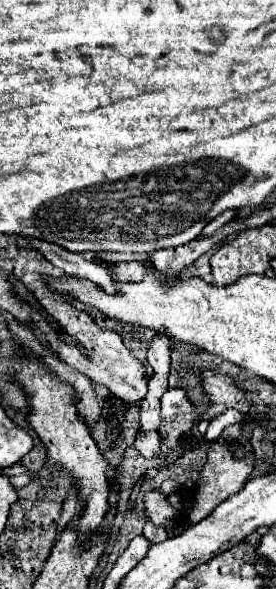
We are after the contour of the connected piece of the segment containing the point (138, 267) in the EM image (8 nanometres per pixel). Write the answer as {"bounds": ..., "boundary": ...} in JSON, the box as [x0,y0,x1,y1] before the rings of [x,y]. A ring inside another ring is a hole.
{"bounds":[114,261,148,283],"boundary":[[[124,261],[114,267],[114,279],[118,283],[140,283],[146,275],[148,261]]]}

